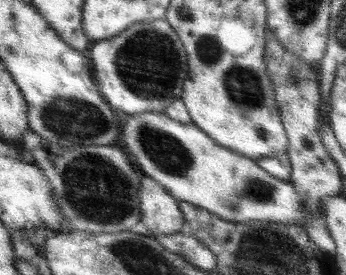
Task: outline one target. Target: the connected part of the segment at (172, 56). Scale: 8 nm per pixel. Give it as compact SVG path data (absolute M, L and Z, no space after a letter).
M165 18L137 22L119 35L96 41L87 55L92 65L94 83L104 101L115 110L127 114L159 111L181 98L185 80L190 76L187 67L187 52Z

